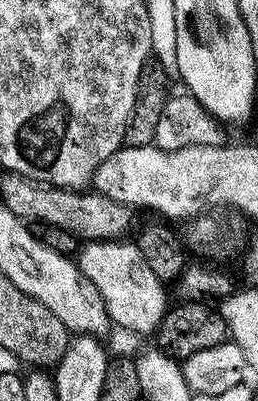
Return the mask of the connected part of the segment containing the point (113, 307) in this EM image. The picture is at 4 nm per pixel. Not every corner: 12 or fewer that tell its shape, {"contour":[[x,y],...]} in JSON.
{"contour":[[97,241],[85,274],[111,323],[155,335],[165,283],[137,243]]}

